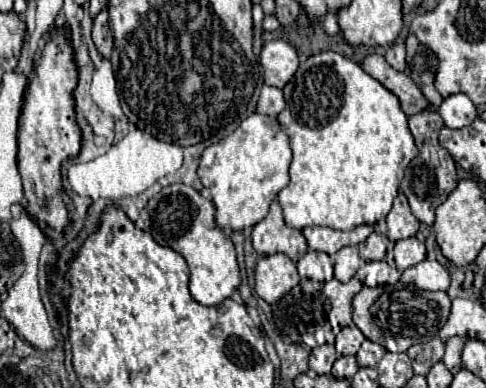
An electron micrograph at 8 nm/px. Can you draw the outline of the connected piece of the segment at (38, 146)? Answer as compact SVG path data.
M53 30L49 42L43 48L41 60L35 66L35 76L27 86L25 106L19 122L19 174L23 178L23 190L29 202L27 212L39 222L63 232L69 226L69 212L61 200L61 162L73 158L81 150L81 132L75 124L73 90L77 86L77 66L73 60L73 48L65 36L65 30Z

